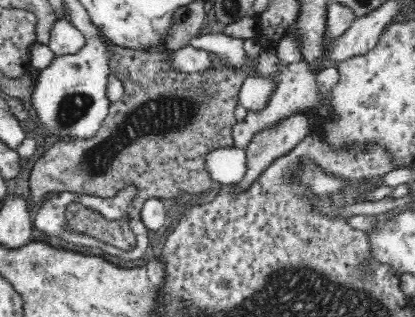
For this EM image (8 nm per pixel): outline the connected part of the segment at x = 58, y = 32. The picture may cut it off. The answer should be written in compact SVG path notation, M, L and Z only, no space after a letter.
M64 19L56 20L49 30L47 47L54 56L62 57L77 54L85 46L84 34Z

